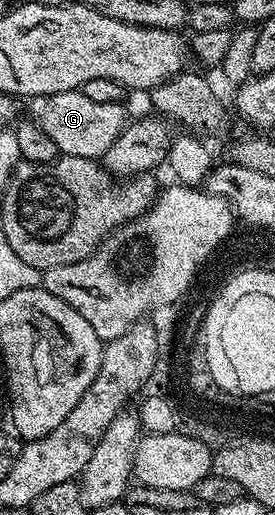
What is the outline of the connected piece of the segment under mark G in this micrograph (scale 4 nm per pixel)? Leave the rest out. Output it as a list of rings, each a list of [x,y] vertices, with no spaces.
[[[80,89],[55,94],[48,97],[42,104],[44,106],[41,117],[39,117],[39,123],[45,130],[45,134],[48,134],[53,142],[57,143],[59,152],[66,156],[100,159],[127,124],[127,117],[125,118],[124,105],[122,103],[99,103],[90,101]]]

